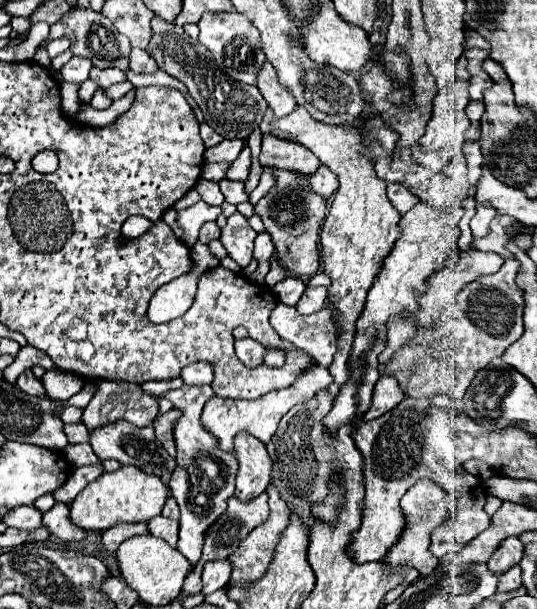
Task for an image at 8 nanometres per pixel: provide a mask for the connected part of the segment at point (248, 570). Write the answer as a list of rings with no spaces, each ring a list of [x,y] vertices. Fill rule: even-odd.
[[[270,484],[266,492],[268,492],[268,496],[270,496],[270,516],[268,516],[268,520],[266,520],[264,524],[260,524],[258,528],[254,528],[254,530],[238,544],[238,548],[232,552],[232,556],[228,558],[228,560],[232,562],[232,582],[234,582],[234,584],[254,582],[254,580],[258,580],[258,578],[266,572],[268,564],[272,562],[274,548],[276,548],[276,544],[280,542],[280,536],[282,536],[282,532],[286,530],[286,526],[290,524],[288,506],[286,506],[284,500],[278,496],[276,488]]]

